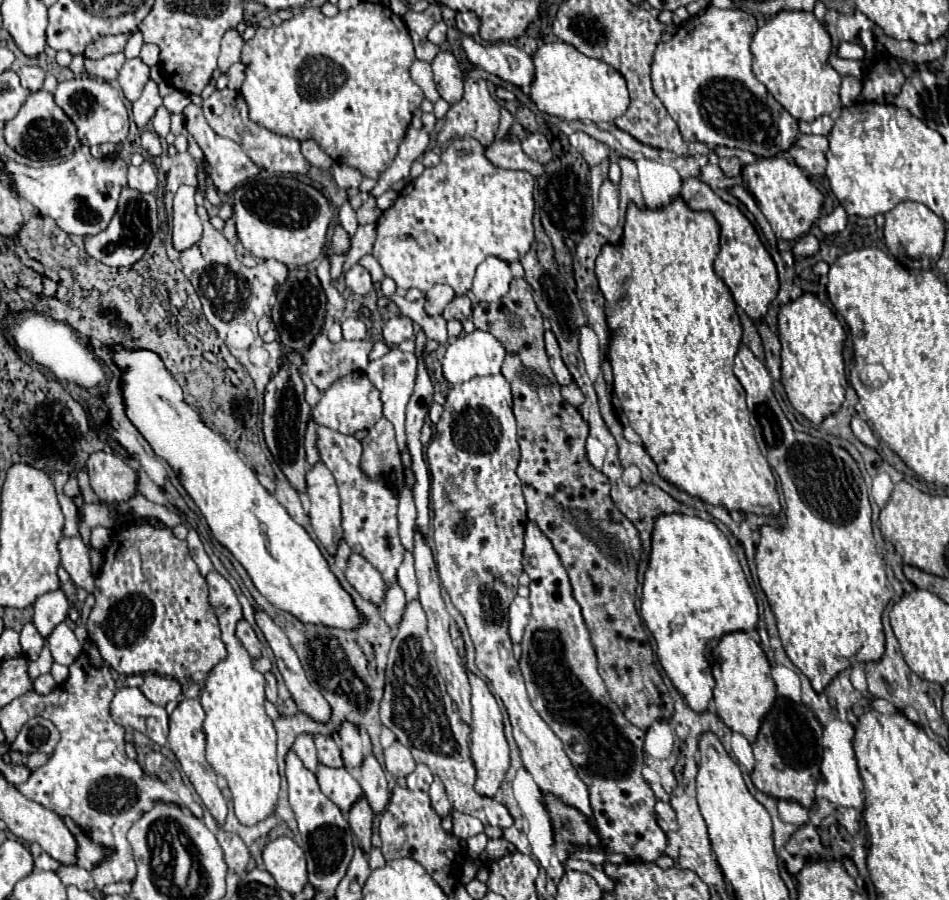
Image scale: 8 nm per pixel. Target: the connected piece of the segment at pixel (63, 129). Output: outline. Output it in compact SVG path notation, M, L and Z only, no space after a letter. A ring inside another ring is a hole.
M39 90L29 94L27 102L21 106L19 114L5 122L5 142L31 160L57 160L71 156L75 146L79 146L77 132L73 122L65 116L65 112L53 102L53 94L47 90Z

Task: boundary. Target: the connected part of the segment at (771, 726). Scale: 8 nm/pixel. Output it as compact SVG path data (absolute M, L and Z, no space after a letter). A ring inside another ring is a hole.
M777 698L773 710L763 720L757 742L753 744L753 754L757 764L751 780L761 792L777 800L797 802L805 808L815 804L815 784L819 780L821 764L821 724L811 708L795 704L787 698Z

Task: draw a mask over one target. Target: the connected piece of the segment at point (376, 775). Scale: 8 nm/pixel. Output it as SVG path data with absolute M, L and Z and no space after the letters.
M367 754L363 764L358 768L350 770L351 775L361 784L363 794L367 796L371 808L375 814L383 812L387 802L389 802L389 788L387 788L387 780L383 774L381 764L377 762L377 758L373 754Z

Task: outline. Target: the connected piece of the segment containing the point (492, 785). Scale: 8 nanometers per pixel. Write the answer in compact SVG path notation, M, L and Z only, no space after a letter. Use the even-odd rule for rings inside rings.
M469 670L469 682L471 682L471 706L473 706L473 734L471 734L471 756L477 768L477 782L475 782L475 790L483 796L495 796L501 780L509 768L509 746L503 734L503 716L499 710L497 700L493 698L493 694L489 692L487 684L473 676Z

